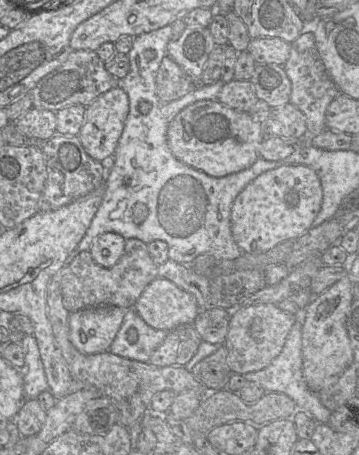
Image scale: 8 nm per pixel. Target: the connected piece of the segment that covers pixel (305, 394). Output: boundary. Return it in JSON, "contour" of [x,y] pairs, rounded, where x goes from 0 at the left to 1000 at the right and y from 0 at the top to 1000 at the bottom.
{"contour":[[[841,681],[830,703],[816,714],[783,776],[741,809],[677,822],[688,837],[710,840],[727,846],[741,862],[777,862],[808,873],[833,899],[861,905],[883,930],[911,930],[925,903],[908,897],[886,875],[886,868],[869,862],[847,833],[844,824],[844,785],[841,785]]]}

